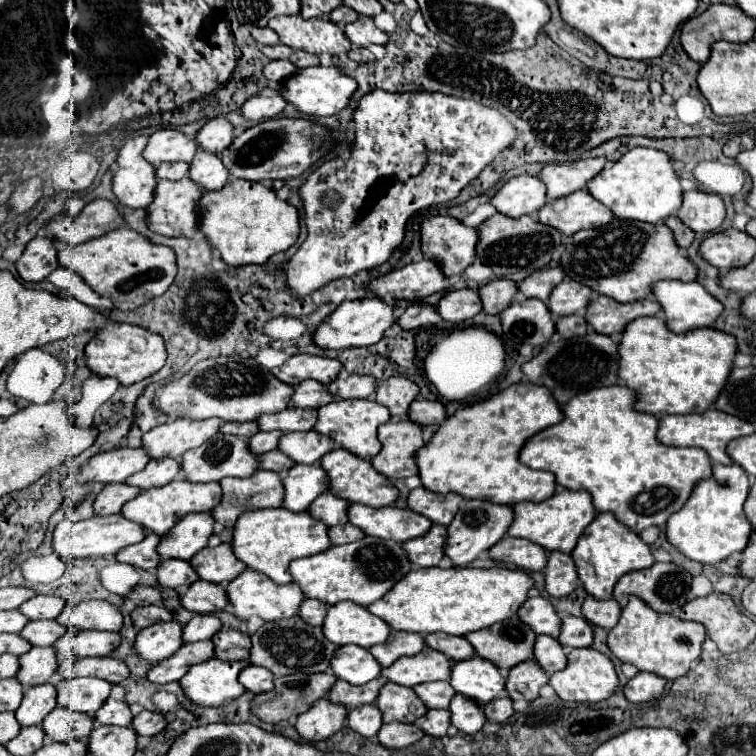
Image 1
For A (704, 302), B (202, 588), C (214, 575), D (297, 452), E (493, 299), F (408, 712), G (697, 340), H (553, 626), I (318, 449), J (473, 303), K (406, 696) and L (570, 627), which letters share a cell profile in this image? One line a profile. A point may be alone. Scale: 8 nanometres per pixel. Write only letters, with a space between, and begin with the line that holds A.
A
B
C
D I
E
F K
G
H
J
L

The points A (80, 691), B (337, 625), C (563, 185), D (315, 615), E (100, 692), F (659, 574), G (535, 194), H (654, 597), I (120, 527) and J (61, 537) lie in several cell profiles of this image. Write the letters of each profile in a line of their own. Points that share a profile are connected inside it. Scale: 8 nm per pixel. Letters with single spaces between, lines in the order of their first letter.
A E
B
C
D
F H
G
I J

